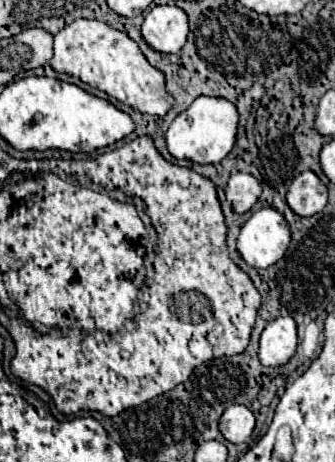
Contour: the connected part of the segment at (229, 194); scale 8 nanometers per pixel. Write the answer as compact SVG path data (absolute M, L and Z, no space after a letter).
M236 173L230 177L226 185L226 199L236 213L246 213L258 201L262 193L262 185L250 173Z

